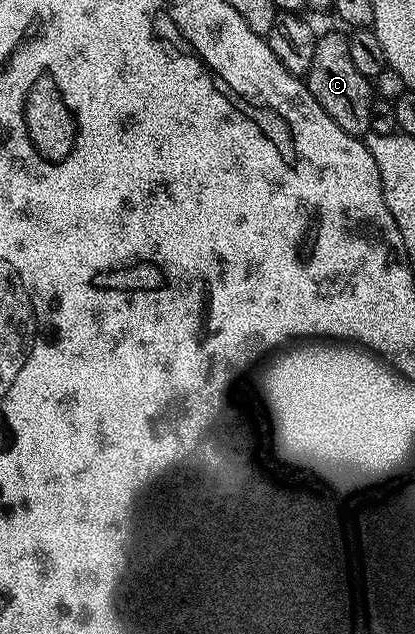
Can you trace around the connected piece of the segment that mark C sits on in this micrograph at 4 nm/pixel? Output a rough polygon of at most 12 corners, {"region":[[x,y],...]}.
{"region":[[343,33],[318,36],[304,78],[349,136],[370,132],[376,93]]}

